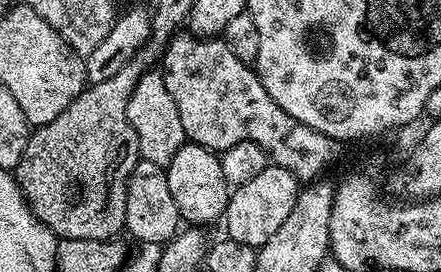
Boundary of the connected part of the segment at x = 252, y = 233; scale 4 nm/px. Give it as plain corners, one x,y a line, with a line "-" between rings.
269,165
258,173
251,181
246,181
246,185
235,188
229,194
228,204
224,210
222,226
225,227
227,238
240,241
243,245
259,249
263,247
274,233
278,233
278,228
286,222
286,216
290,209
294,209
294,201
298,201
302,183
290,173
290,169
282,169
275,165

